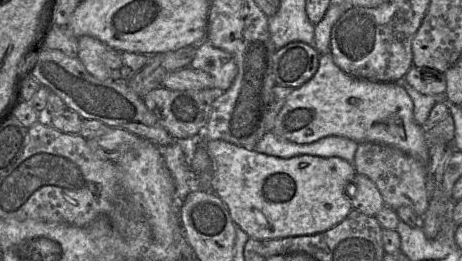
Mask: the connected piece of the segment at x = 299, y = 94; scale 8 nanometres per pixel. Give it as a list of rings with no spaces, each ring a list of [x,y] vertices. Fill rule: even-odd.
[[[329,52],[320,55],[315,75],[294,89],[279,111],[271,133],[296,144],[310,144],[326,136],[341,136],[357,143],[393,146],[424,165],[429,163],[425,127],[416,123],[413,102],[395,82],[354,78],[344,73]]]

